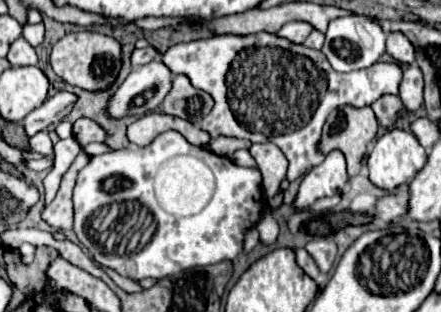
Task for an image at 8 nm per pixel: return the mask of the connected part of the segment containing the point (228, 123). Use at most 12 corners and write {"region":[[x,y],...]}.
{"region":[[271,33],[161,57],[215,104],[213,139],[275,143],[287,181],[325,159],[325,117],[397,95],[393,61],[339,73]]}

